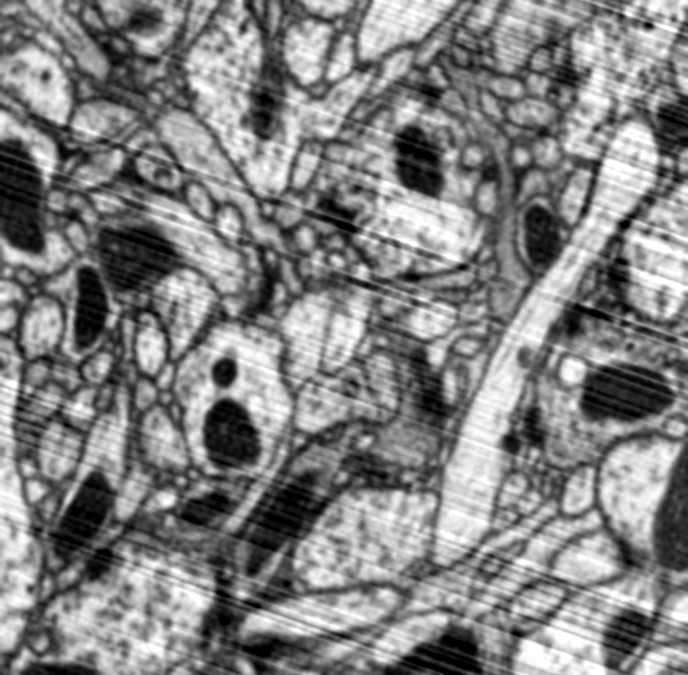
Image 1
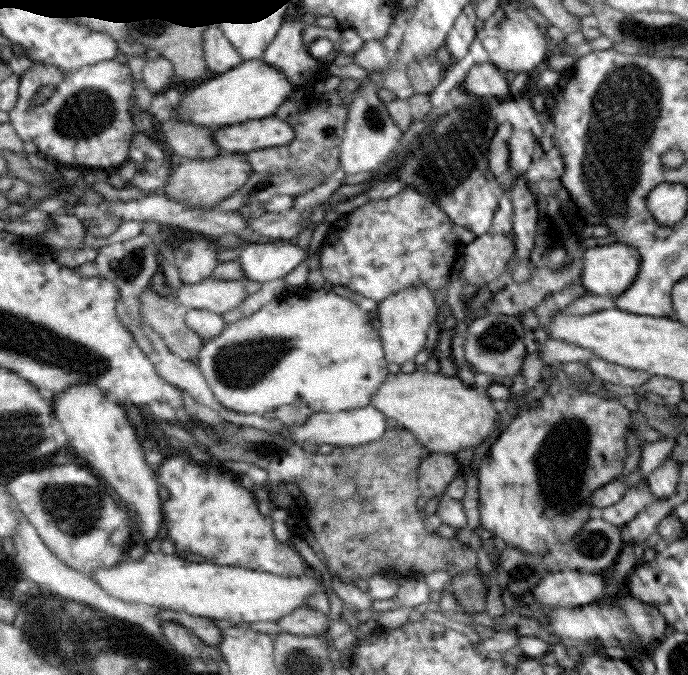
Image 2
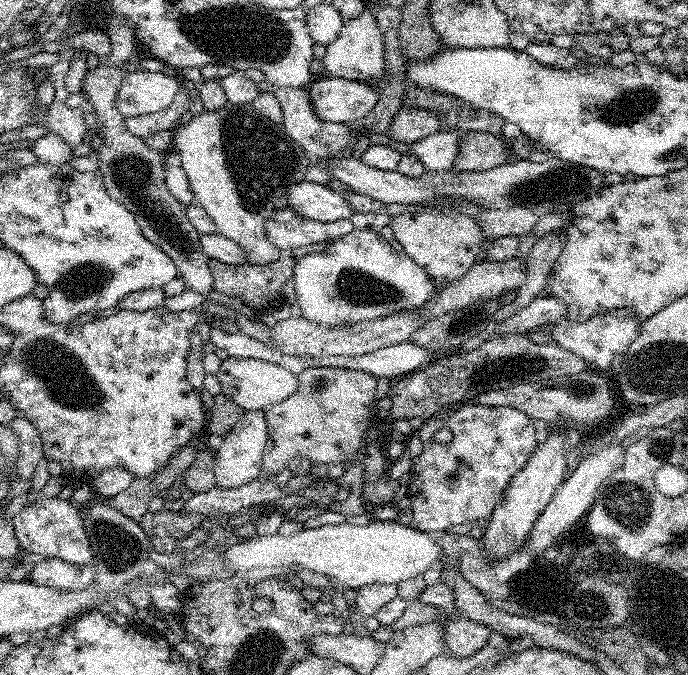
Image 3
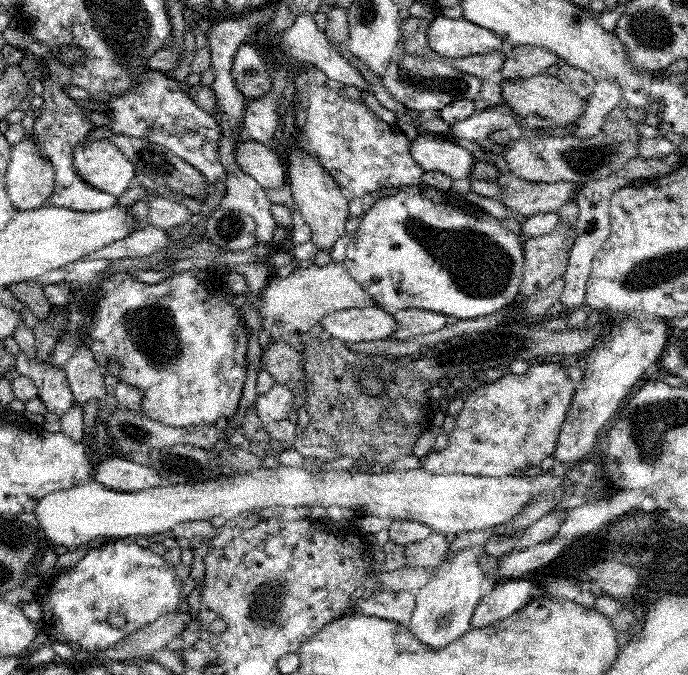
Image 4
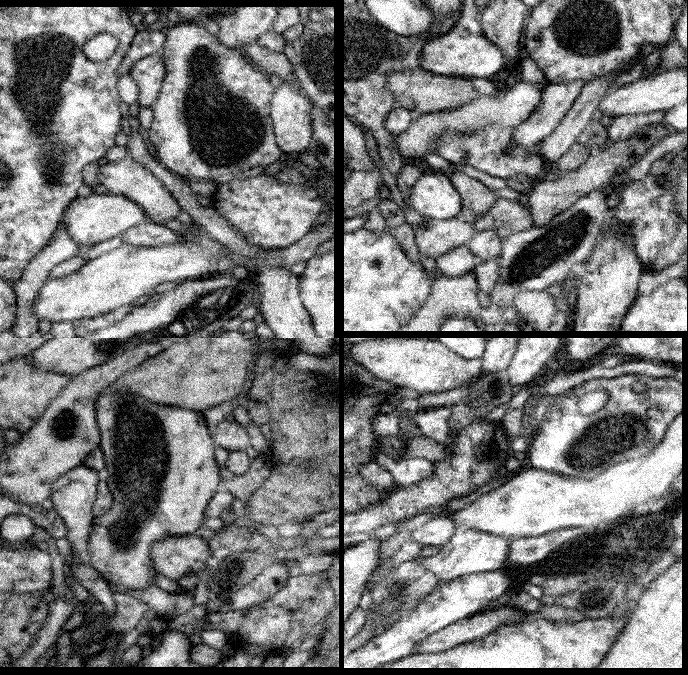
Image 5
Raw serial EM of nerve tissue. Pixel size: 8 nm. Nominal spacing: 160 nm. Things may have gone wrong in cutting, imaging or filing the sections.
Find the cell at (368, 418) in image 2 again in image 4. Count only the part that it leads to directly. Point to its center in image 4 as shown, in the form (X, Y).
(363, 325)

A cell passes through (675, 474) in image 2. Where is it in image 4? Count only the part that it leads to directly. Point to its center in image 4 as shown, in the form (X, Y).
(52, 388)

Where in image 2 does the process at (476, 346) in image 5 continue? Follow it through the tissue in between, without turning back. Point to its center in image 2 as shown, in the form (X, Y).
(313, 348)

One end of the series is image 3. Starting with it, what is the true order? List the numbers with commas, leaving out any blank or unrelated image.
3, 1, 4, 2, 5

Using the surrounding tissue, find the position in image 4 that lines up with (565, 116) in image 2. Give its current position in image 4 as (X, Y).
(173, 9)

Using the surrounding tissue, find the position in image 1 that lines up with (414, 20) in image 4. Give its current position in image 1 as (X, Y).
(34, 288)

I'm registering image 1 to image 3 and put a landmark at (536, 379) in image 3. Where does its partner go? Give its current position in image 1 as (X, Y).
(262, 580)

